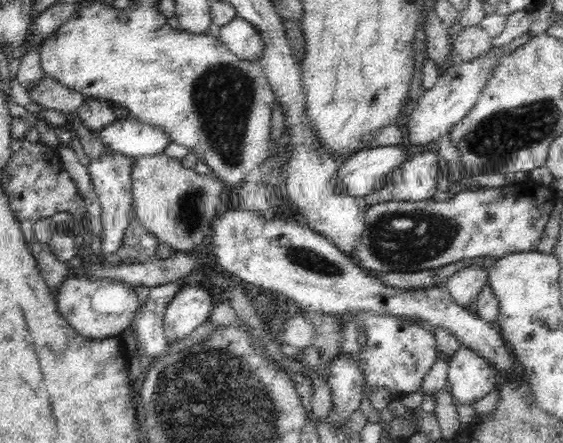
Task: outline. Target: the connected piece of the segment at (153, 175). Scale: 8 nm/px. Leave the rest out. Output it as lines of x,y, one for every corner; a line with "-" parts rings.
163,153
155,156
135,158
132,164
132,207
134,215
147,233
154,235
161,244
171,246
173,251
191,252
199,248
206,235
210,235
211,224
217,213
219,198
227,190
225,184
211,175
199,175
193,168
182,166
182,161
169,158

